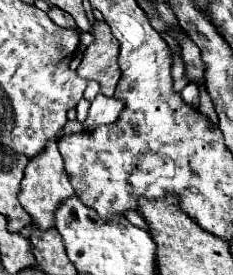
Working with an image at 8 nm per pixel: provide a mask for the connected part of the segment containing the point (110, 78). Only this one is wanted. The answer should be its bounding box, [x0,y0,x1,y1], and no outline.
[77,20,121,96]

